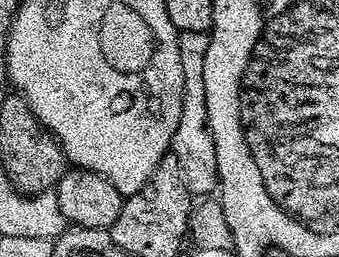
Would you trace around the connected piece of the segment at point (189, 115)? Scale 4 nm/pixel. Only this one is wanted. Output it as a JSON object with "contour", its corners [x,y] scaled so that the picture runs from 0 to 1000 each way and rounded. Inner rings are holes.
{"contour":[[[528,125],[525,206],[531,210],[531,451],[525,502],[507,518],[501,599],[525,611],[525,642],[537,642],[537,673],[549,689],[549,720],[569,763],[614,767],[640,739],[643,611],[631,595],[631,533],[619,518],[614,440],[608,432],[608,191],[614,187],[617,125]]]}

